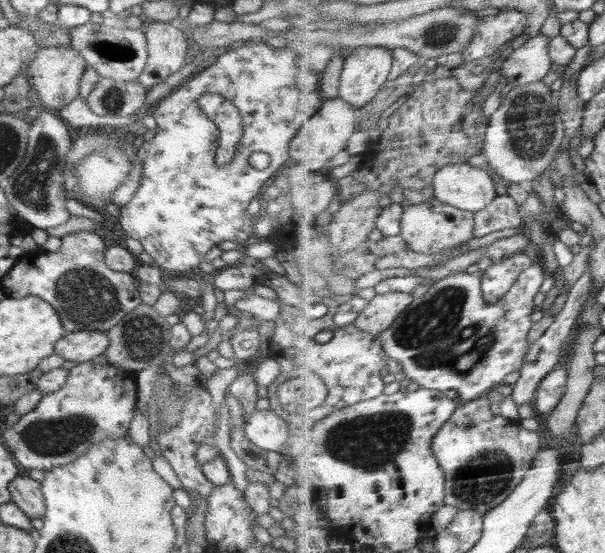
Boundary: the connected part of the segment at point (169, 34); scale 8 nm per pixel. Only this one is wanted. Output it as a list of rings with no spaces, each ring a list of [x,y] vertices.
[[[170,21],[151,23],[147,26],[144,35],[147,41],[148,59],[143,72],[138,77],[138,82],[149,90],[165,81],[174,72],[179,72],[184,64],[190,60],[187,55],[187,49],[190,45],[186,41],[182,30],[175,27],[174,24],[172,25]]]

